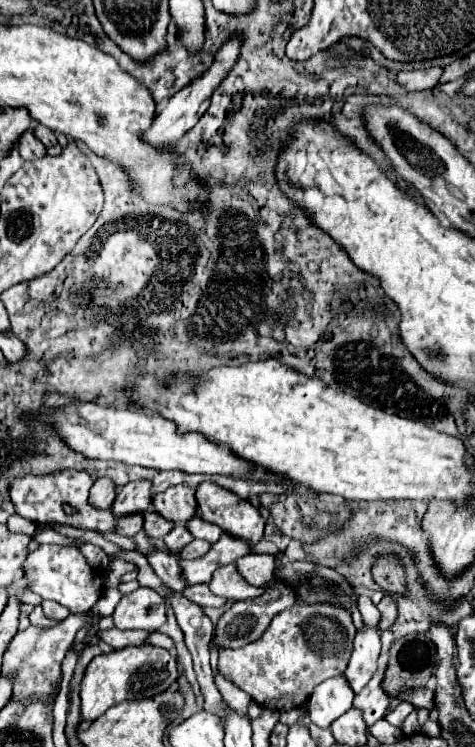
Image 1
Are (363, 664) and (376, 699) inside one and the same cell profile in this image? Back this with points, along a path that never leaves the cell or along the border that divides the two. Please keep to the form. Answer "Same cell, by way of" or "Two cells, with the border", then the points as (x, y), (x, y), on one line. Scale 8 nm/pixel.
Two cells, with the border (355, 694), (359, 694), (371, 682), (373, 675), (375, 675), (375, 673), (378, 671), (379, 665)

